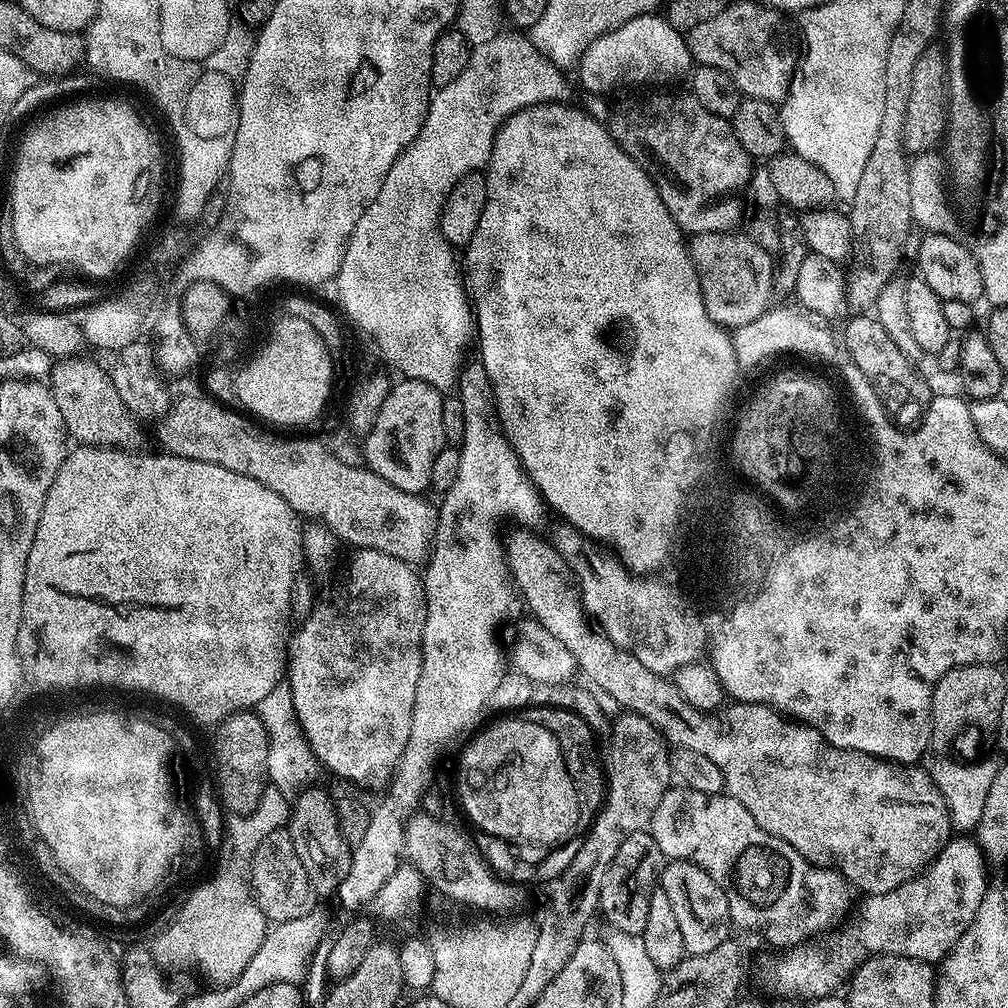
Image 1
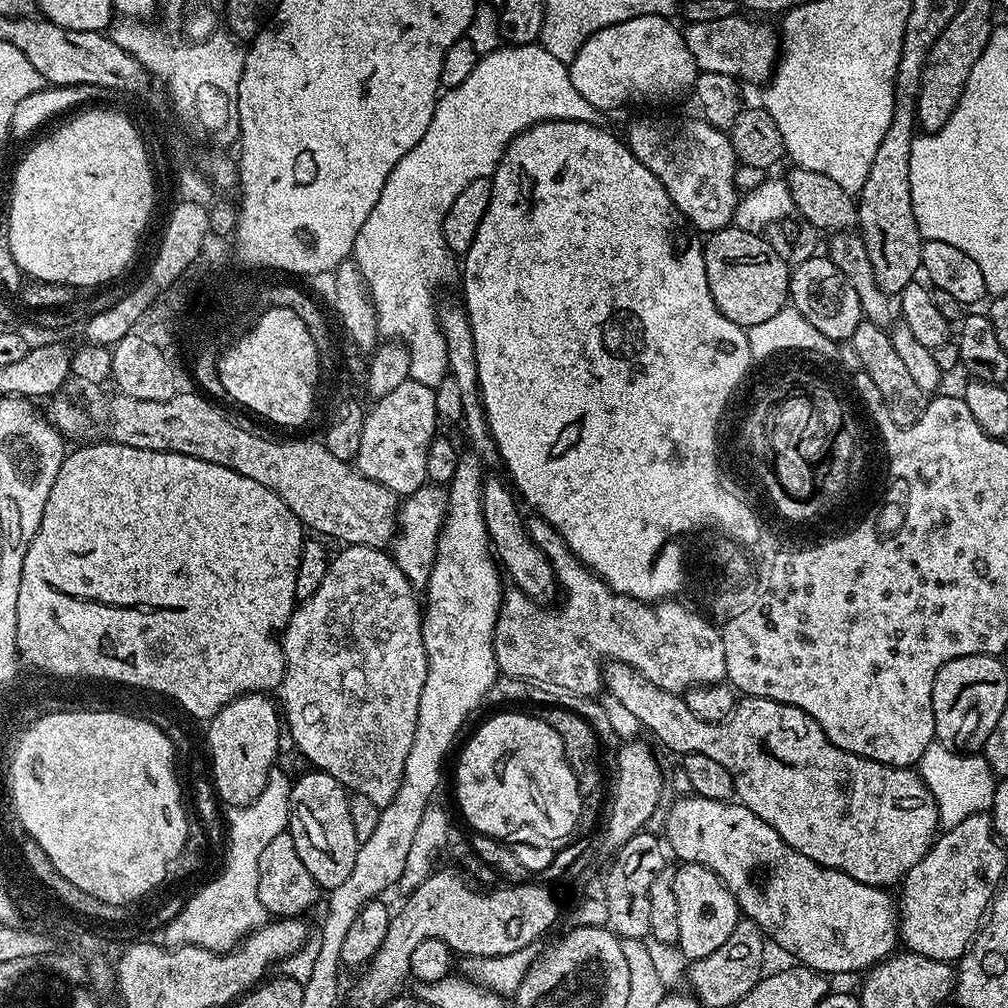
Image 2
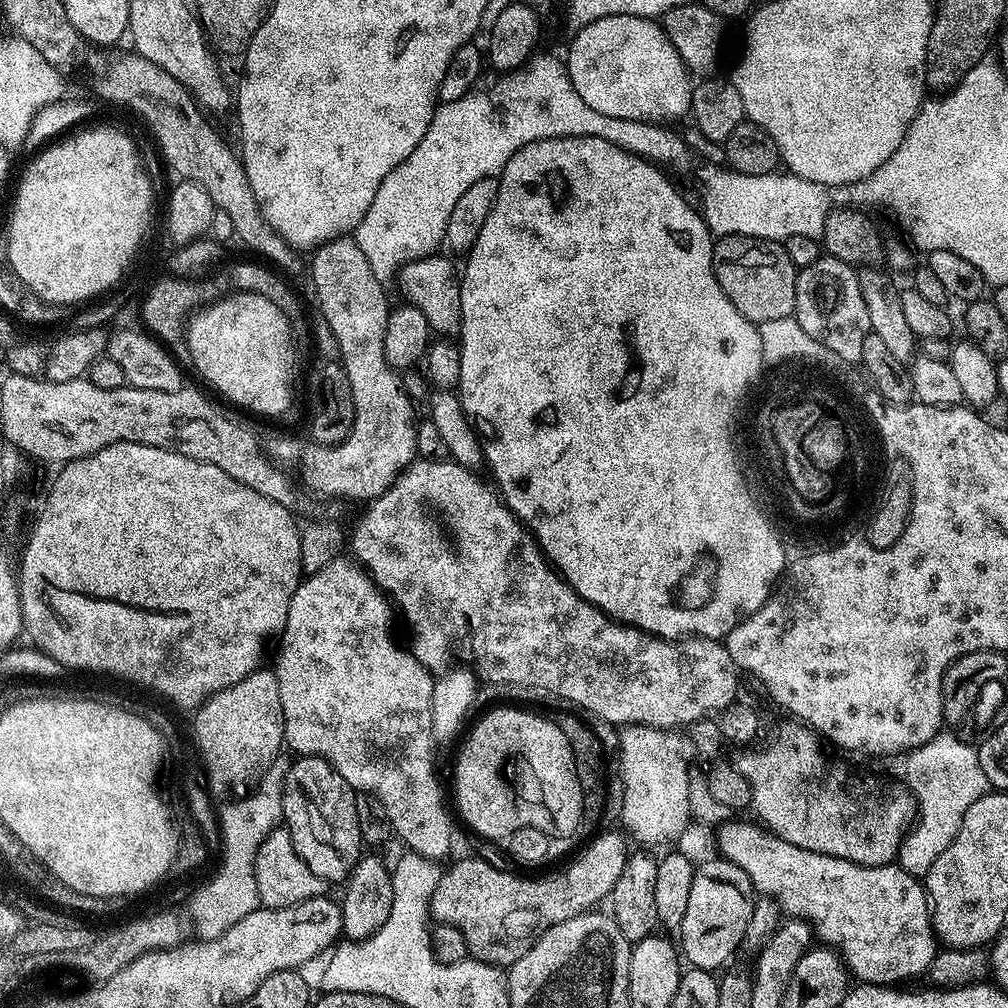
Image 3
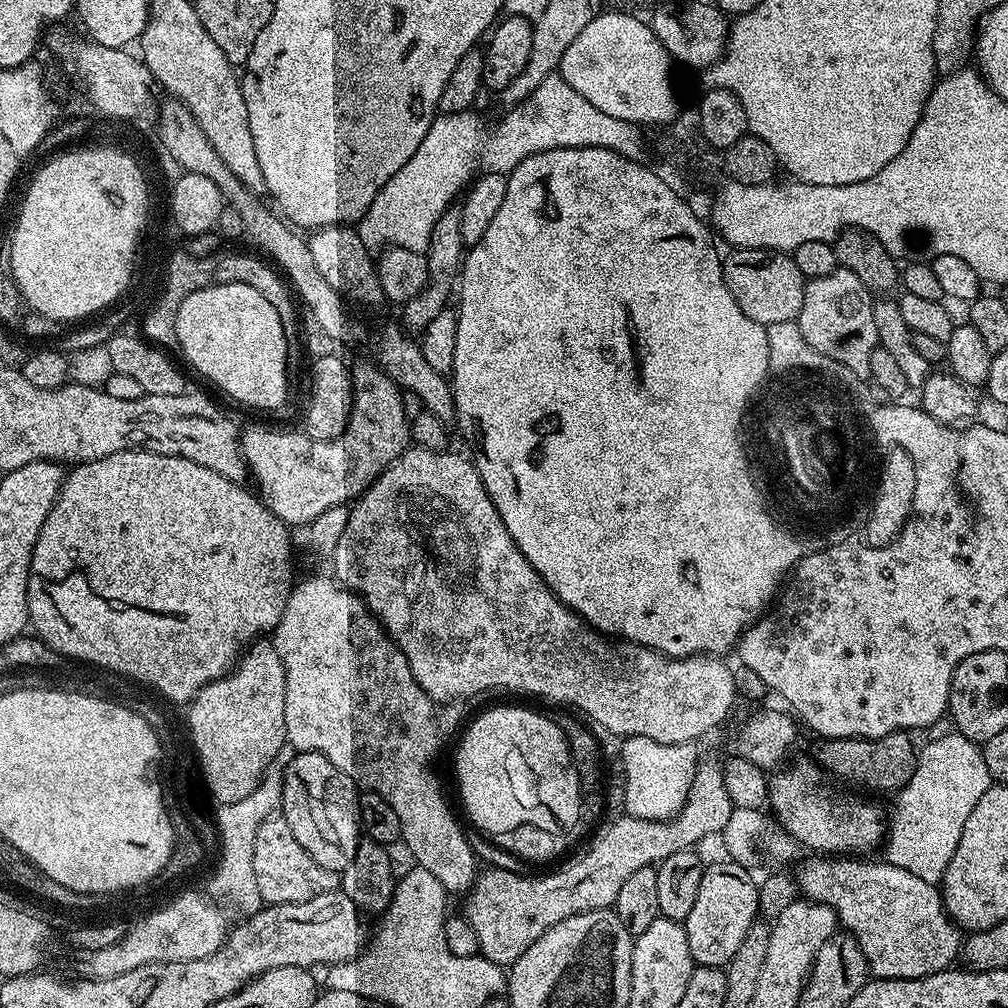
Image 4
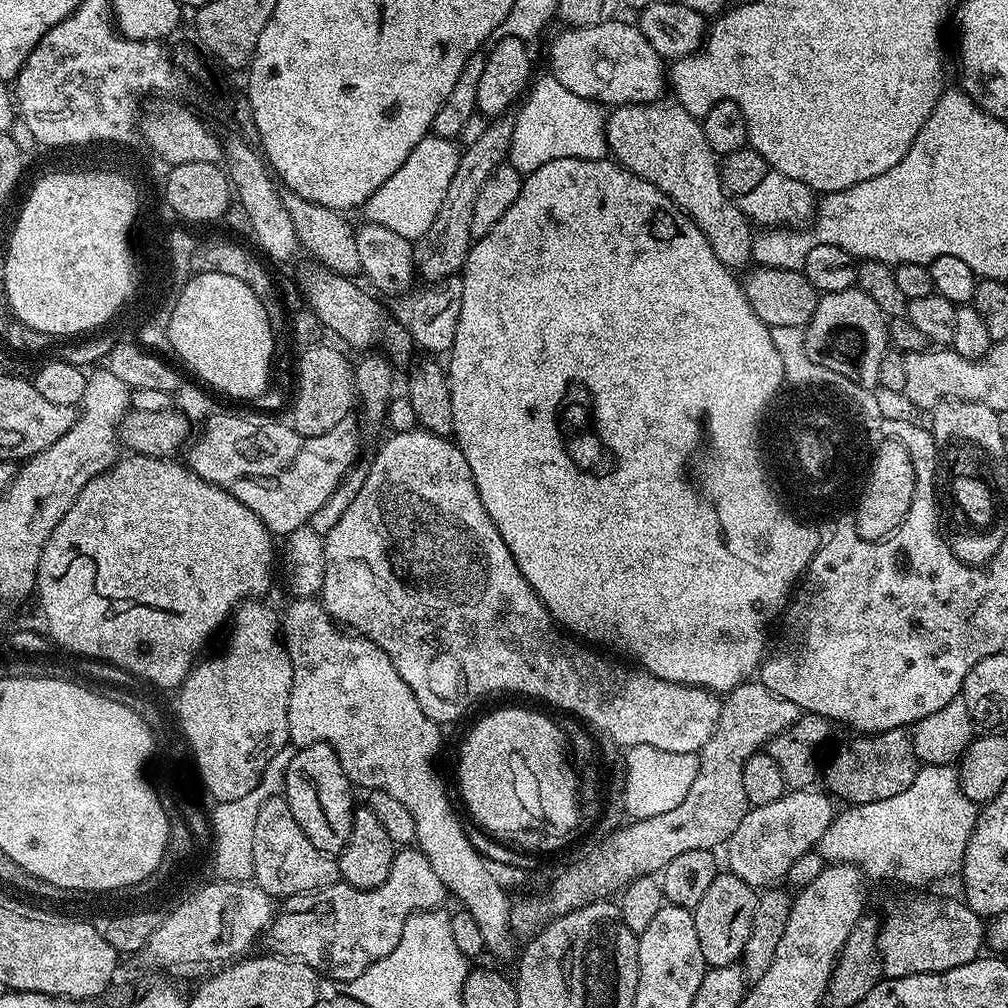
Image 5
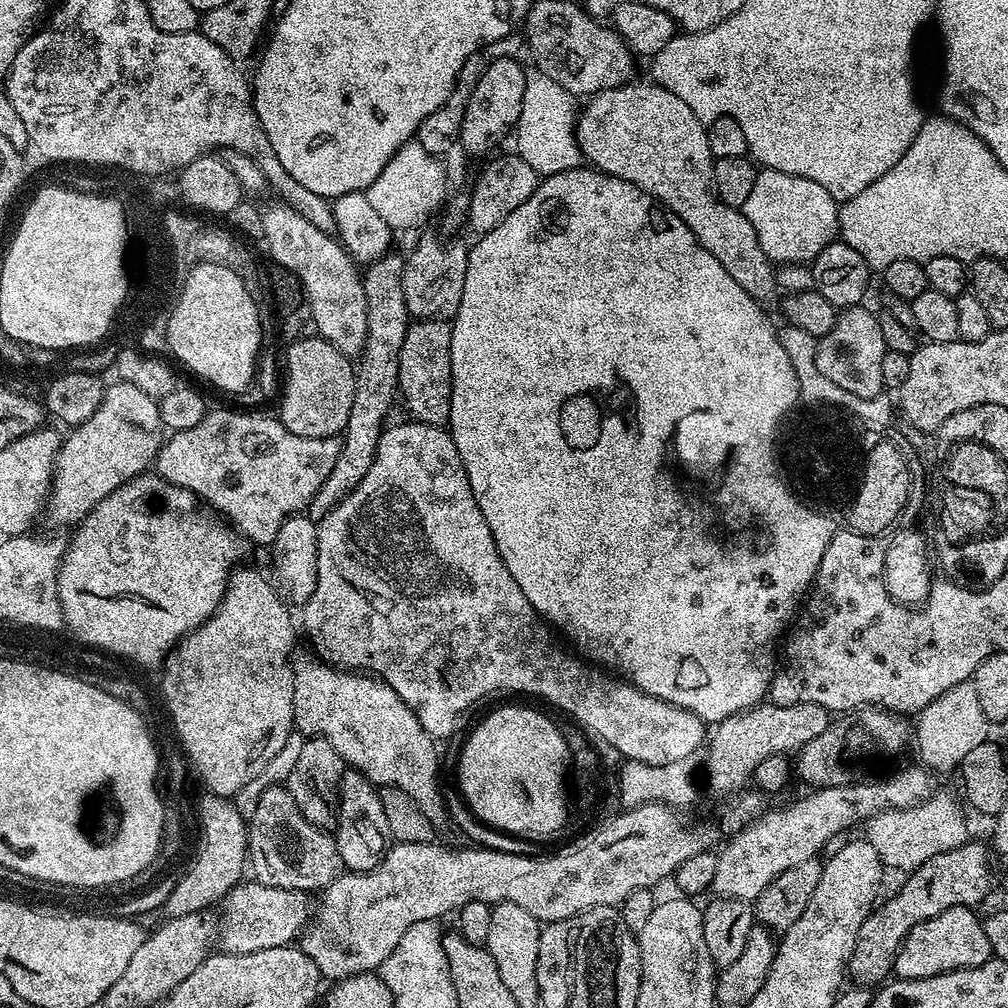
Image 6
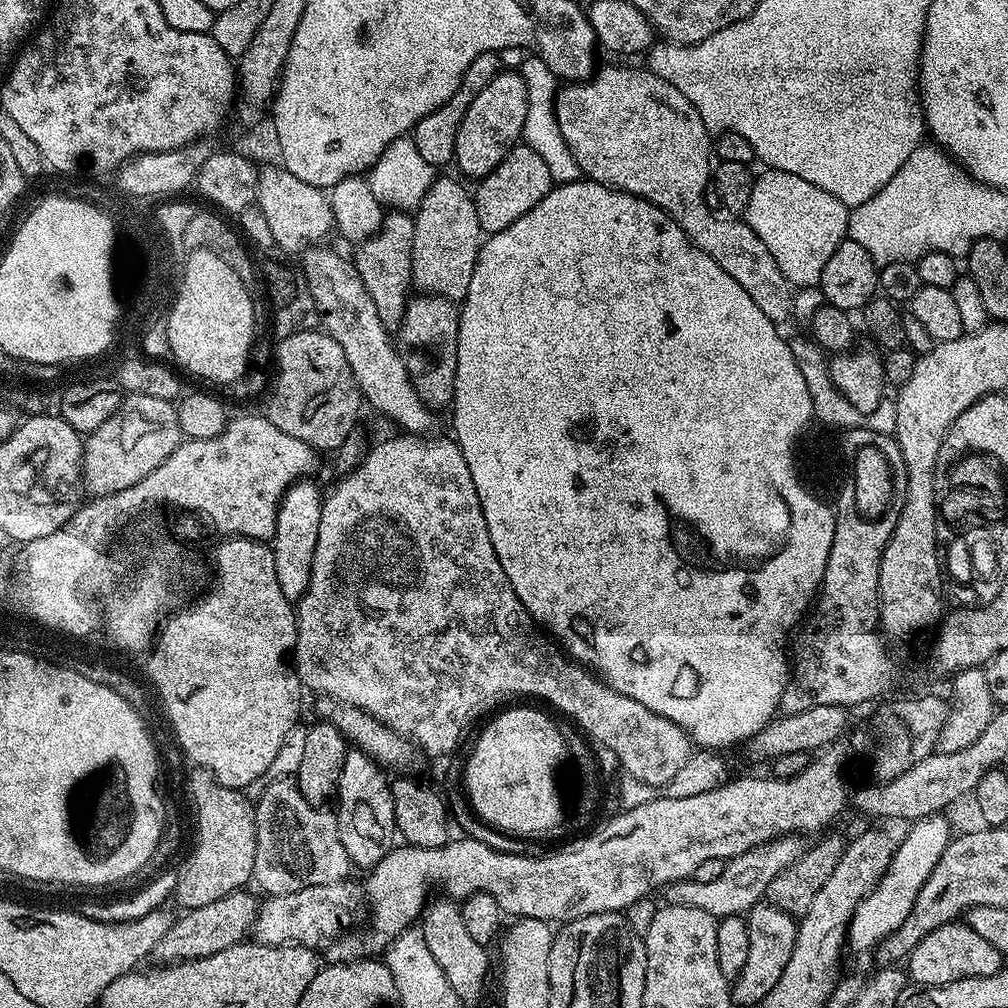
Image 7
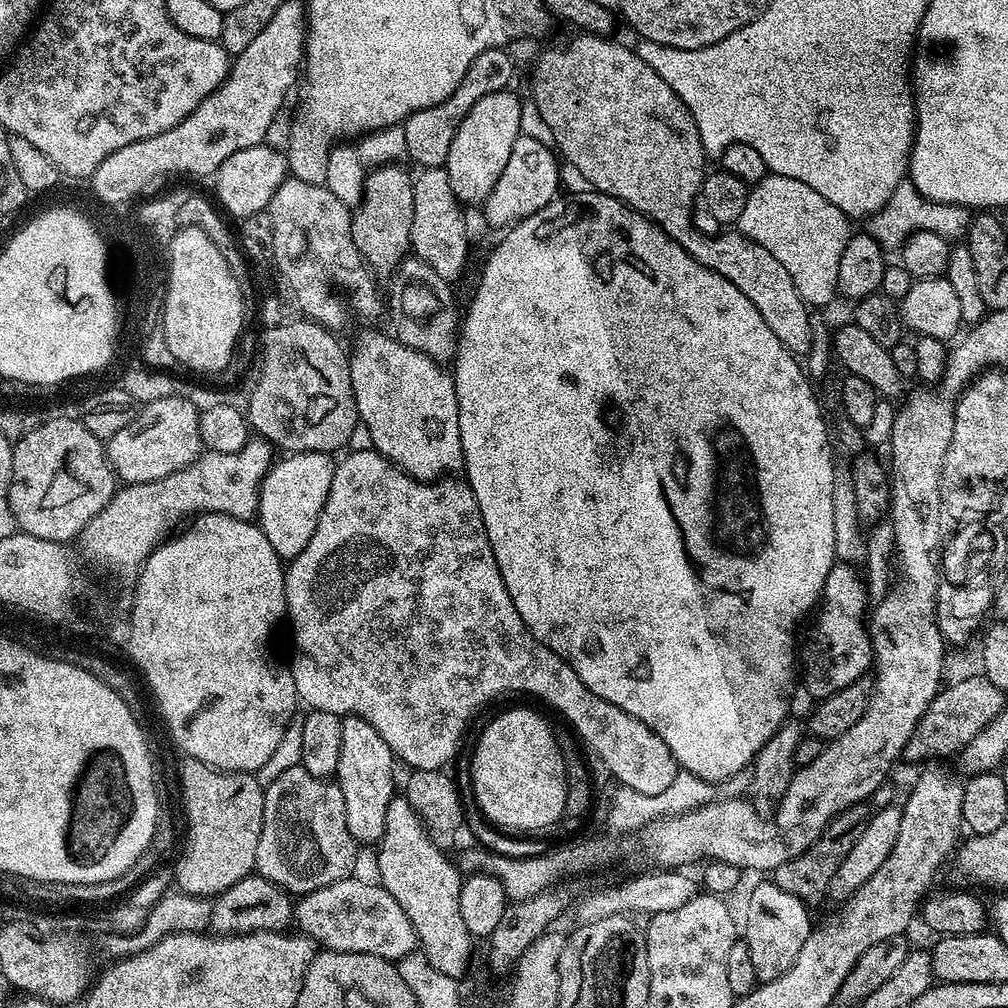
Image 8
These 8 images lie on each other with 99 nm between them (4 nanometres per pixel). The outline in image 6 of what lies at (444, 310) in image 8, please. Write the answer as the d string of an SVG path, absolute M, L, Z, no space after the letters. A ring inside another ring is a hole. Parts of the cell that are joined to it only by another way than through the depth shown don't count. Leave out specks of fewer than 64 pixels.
M420 318L409 323L398 362L398 392L413 421L418 424L447 425L452 405L452 326L444 318Z

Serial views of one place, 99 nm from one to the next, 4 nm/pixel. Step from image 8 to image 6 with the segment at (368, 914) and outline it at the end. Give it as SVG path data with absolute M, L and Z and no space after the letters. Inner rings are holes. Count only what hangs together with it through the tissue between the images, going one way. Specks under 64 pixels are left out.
M244 880L231 889L224 897L218 922L218 944L223 953L254 953L257 950L268 950L287 947L293 943L309 923L312 909L308 904L309 897L302 892L282 890L270 887L255 880Z

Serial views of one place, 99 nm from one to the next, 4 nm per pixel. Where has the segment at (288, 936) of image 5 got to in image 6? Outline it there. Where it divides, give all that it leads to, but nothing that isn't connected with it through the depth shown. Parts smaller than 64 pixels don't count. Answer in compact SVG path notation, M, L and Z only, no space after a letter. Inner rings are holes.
M639 804L636 808L620 810L617 816L610 817L605 824L600 824L597 828L590 829L585 836L578 837L576 848L564 848L561 852L554 853L553 856L543 856L543 854L534 856L502 854L501 852L491 852L489 848L478 848L475 846L464 846L468 848L464 848L459 852L456 848L443 848L440 842L433 842L431 844L393 843L388 851L384 853L384 861L378 866L374 866L374 870L370 870L369 872L345 871L343 874L337 876L334 882L330 882L330 886L326 886L319 893L320 913L317 911L311 923L304 928L298 940L298 947L312 959L314 966L318 966L321 977L325 981L335 982L337 980L345 980L351 976L360 976L363 972L375 973L382 966L382 962L386 962L386 958L390 958L390 954L394 954L394 946L398 946L399 940L402 939L402 934L406 934L406 930L410 930L410 926L414 926L414 922L426 922L427 920L439 921L441 919L440 916L446 915L447 912L455 913L462 906L466 906L466 902L485 900L489 906L500 904L501 902L514 902L514 906L522 906L522 910L526 910L526 914L534 914L534 918L541 922L568 919L594 907L619 906L626 897L634 894L634 890L642 890L643 888L649 890L655 889L655 884L660 884L667 876L669 879L669 877L675 874L678 866L682 866L682 862L686 862L686 858L690 858L693 854L698 854L699 852L715 849L721 843L720 828L718 825L687 824L680 815L681 813L677 809L670 808L666 804Z

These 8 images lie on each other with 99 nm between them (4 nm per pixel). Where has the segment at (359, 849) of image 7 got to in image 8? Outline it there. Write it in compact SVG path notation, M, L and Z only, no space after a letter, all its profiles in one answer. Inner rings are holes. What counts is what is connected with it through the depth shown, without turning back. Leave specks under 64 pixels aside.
M351 714L343 717L343 721L342 754L338 758L334 780L340 785L342 798L346 798L346 826L350 826L350 834L361 845L375 845L382 838L386 810L397 791L396 780L392 777L394 757L390 746L382 742L382 734L378 734L370 722Z

